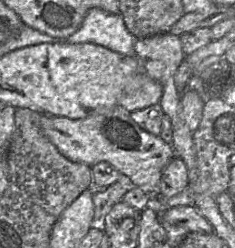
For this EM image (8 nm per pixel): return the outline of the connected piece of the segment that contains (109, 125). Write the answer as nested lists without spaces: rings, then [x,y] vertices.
[[[119,105],[83,119],[42,114],[40,128],[59,152],[71,161],[93,166],[101,161],[112,164],[126,175],[135,186],[158,185],[162,171],[176,156],[173,146],[160,135],[142,129],[130,117],[130,112]]]

